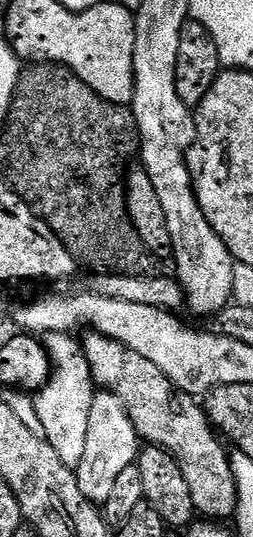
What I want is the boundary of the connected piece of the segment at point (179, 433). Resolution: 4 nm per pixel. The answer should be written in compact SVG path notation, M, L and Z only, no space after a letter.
M89 332L80 343L85 349L94 383L123 400L138 439L175 456L179 468L183 468L187 488L191 488L191 500L195 500L198 515L205 520L232 519L237 513L237 485L231 454L225 451L226 443L206 416L204 405L194 395L178 392L173 381L159 372L151 360L139 356L139 352L127 348L119 340Z

